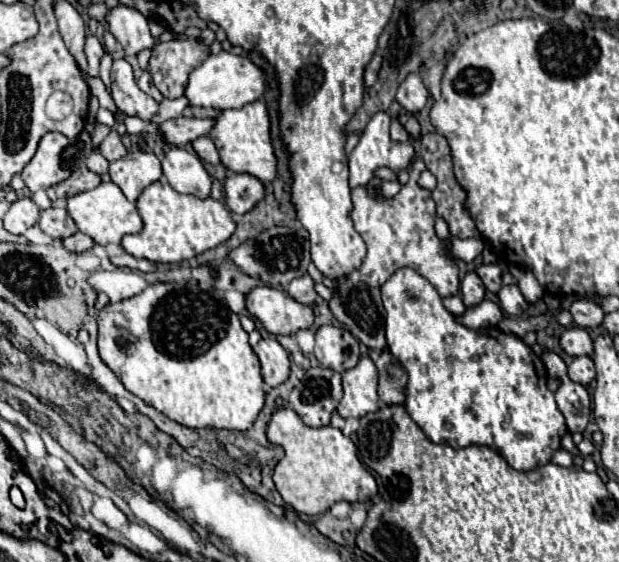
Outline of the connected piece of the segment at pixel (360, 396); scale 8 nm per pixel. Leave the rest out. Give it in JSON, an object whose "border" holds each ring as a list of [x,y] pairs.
{"border":[[[362,357],[354,369],[348,369],[342,375],[344,395],[336,407],[340,417],[360,419],[368,413],[378,411],[378,371],[370,357]]]}

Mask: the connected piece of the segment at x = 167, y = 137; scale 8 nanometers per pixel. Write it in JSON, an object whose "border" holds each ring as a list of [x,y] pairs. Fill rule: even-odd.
{"border":[[[176,117],[176,119],[168,119],[164,123],[160,123],[160,131],[162,131],[162,141],[168,145],[188,145],[190,141],[194,141],[196,137],[206,135],[212,129],[214,121],[212,119],[192,119],[192,117]]]}

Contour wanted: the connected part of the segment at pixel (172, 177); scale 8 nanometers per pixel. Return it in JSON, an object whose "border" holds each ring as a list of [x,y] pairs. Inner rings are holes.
{"border":[[[170,149],[172,157],[162,159],[162,171],[168,183],[186,195],[194,195],[200,199],[210,197],[212,191],[212,175],[204,169],[198,155],[188,153],[184,149]],[[176,153],[176,157],[174,157]]]}

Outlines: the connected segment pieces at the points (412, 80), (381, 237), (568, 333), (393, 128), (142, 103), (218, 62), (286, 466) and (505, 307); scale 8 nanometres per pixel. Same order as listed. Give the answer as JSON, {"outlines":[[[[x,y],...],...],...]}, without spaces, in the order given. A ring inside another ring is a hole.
{"outlines":[[[[410,73],[398,87],[396,101],[410,113],[418,113],[426,101],[428,101],[428,91],[422,83],[422,77],[418,73]]],[[[416,159],[410,165],[410,179],[406,185],[402,185],[400,193],[392,199],[378,199],[372,193],[368,193],[364,187],[352,189],[352,221],[354,229],[360,233],[368,247],[368,255],[364,257],[358,273],[360,281],[376,287],[384,285],[390,275],[396,269],[410,267],[418,271],[422,277],[426,277],[440,297],[450,297],[458,295],[460,291],[460,279],[458,279],[458,267],[454,259],[440,249],[440,239],[434,231],[434,221],[436,221],[436,207],[432,201],[430,191],[422,189],[416,181],[420,173],[424,171],[422,159]]],[[[572,327],[572,329],[566,329],[560,337],[560,345],[562,349],[570,355],[570,357],[580,357],[580,355],[592,355],[592,349],[594,349],[594,341],[592,337],[588,335],[586,329],[582,327]]],[[[392,119],[392,125],[390,125],[390,137],[392,141],[408,141],[410,135],[408,131],[402,127],[402,123],[398,119]]],[[[122,59],[114,61],[114,65],[112,65],[110,93],[112,93],[112,99],[118,105],[118,109],[126,115],[136,115],[144,121],[150,121],[152,115],[156,115],[156,111],[158,111],[158,103],[152,97],[148,97],[144,91],[140,91],[130,63],[126,63]]],[[[220,51],[218,55],[210,55],[200,67],[196,67],[190,73],[186,89],[184,89],[184,95],[190,101],[190,105],[194,105],[194,107],[214,107],[214,109],[238,109],[246,103],[262,99],[262,93],[264,93],[264,73],[248,57],[232,55],[232,53],[226,53],[226,51]]],[[[278,409],[268,423],[268,441],[284,447],[286,455],[274,469],[274,483],[282,499],[298,513],[318,515],[338,501],[368,501],[376,497],[376,479],[356,457],[354,443],[334,427],[308,427],[294,409]]],[[[504,285],[496,295],[498,295],[502,311],[506,315],[510,315],[510,317],[518,317],[518,315],[522,315],[528,309],[528,303],[522,297],[518,285]]]]}

